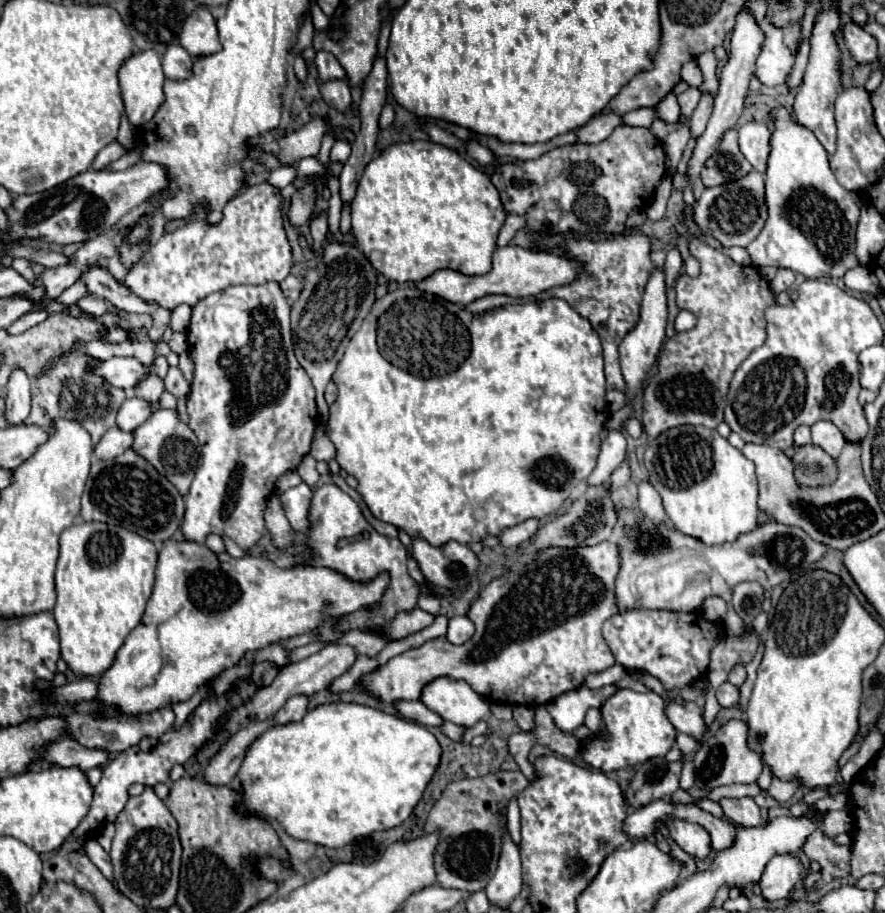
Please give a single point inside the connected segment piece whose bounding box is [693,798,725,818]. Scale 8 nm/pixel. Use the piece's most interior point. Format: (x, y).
(705, 804)

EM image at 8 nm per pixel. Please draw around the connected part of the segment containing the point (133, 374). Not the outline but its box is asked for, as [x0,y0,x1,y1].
[87,356,169,390]

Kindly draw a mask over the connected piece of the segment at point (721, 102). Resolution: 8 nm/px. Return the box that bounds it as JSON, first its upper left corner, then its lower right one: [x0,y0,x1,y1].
[687,10,765,182]

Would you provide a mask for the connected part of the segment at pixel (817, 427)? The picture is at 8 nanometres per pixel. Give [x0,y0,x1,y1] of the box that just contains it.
[811,422,845,456]

